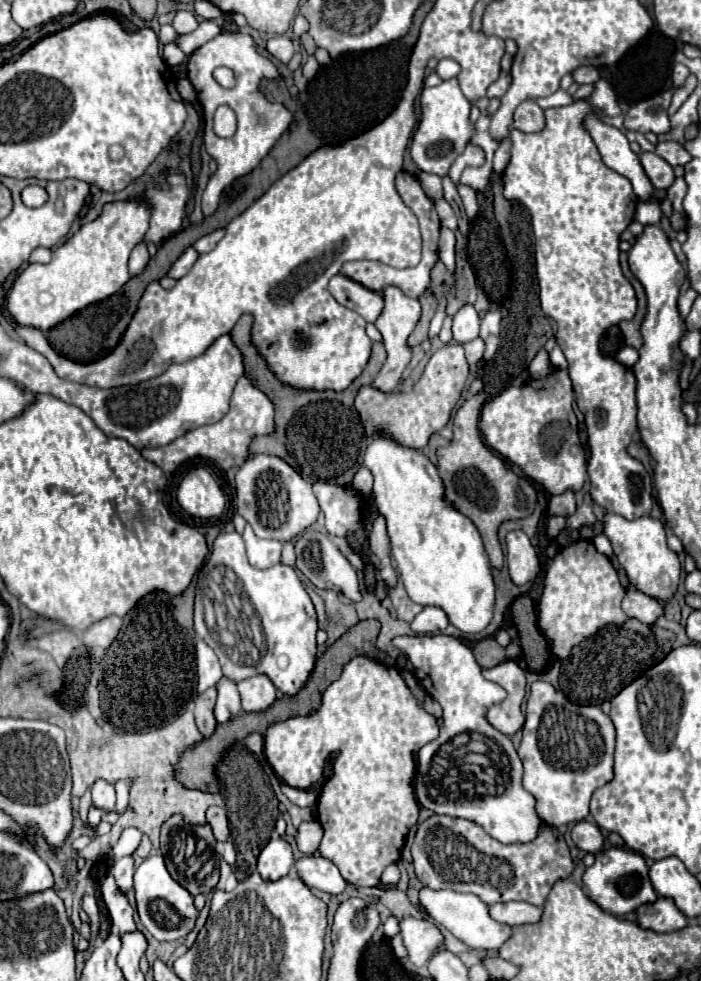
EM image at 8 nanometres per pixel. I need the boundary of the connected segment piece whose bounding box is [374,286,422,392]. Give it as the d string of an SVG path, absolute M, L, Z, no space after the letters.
M394 286L386 288L382 296L384 296L384 304L386 304L386 306L384 306L384 312L380 314L380 318L376 320L376 328L378 328L378 330L382 332L382 336L384 336L384 346L386 346L386 352L388 352L388 360L386 360L386 364L382 366L380 374L376 376L374 388L384 390L384 392L390 392L390 390L394 390L394 388L398 386L404 368L406 368L406 366L410 364L410 360L412 360L412 348L408 346L408 338L410 338L412 330L416 328L416 324L418 324L418 320L420 320L422 308L420 308L420 302L418 302L418 300L404 296L404 294L402 294L398 288L394 288Z

